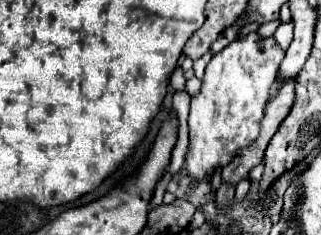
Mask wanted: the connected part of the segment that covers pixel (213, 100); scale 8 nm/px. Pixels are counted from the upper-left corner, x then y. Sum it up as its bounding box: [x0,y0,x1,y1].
[185,32,285,178]

